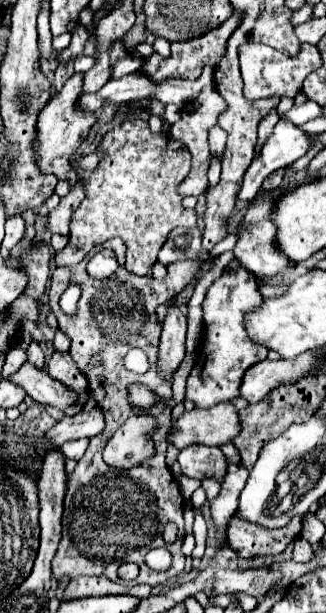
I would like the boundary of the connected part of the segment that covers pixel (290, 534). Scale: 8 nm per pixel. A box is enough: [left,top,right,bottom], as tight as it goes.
[227,515,303,559]

